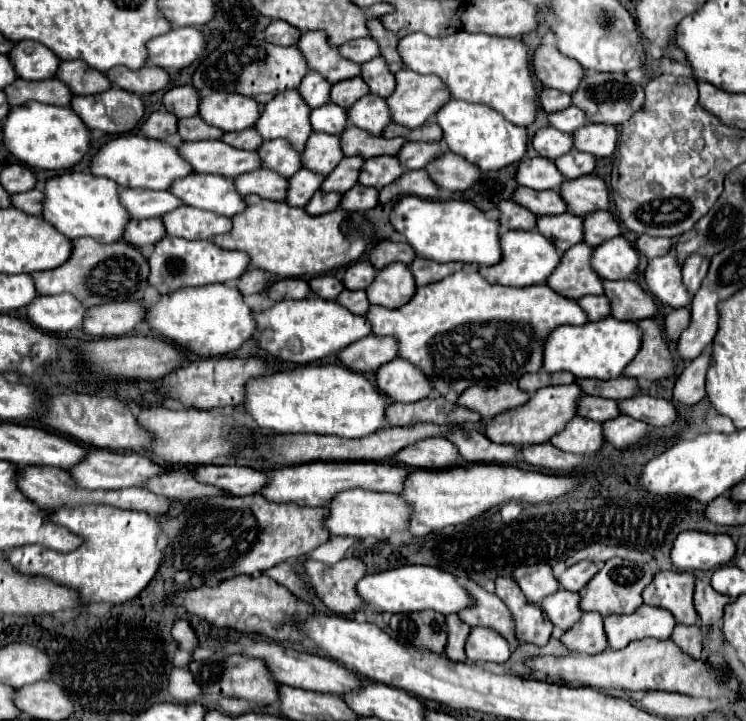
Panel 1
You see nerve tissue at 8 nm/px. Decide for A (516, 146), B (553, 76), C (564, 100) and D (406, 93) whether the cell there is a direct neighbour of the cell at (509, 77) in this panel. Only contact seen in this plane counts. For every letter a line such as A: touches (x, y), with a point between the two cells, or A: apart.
A: touches (491, 108)
B: touches (533, 71)
C: touches (539, 98)
D: touches (436, 77)

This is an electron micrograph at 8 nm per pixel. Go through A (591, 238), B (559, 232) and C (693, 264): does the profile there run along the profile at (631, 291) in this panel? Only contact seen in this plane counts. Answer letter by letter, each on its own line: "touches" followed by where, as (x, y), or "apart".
A: apart
B: apart
C: apart

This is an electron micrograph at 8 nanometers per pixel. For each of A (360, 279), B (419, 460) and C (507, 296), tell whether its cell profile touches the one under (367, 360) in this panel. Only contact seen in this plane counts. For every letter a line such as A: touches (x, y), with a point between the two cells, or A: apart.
A: apart
B: apart
C: touches (391, 336)

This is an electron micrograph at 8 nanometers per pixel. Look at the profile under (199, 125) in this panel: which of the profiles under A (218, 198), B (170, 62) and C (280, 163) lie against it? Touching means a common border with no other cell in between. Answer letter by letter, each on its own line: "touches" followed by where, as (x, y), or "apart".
A: apart
B: apart
C: apart

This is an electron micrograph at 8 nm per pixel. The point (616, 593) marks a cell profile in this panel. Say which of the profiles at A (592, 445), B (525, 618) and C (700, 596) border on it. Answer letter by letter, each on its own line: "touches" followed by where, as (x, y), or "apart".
A: apart
B: apart
C: apart

